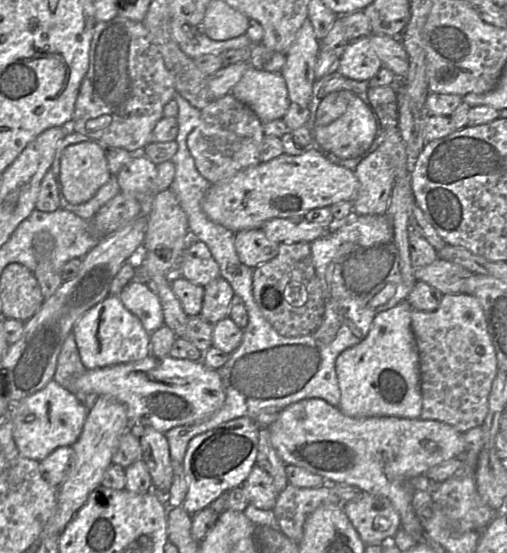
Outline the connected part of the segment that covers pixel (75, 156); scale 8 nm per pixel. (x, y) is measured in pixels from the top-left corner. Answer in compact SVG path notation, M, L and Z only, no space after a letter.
M79 142L63 150L60 178L70 203L88 201L110 176L105 153L95 142Z

